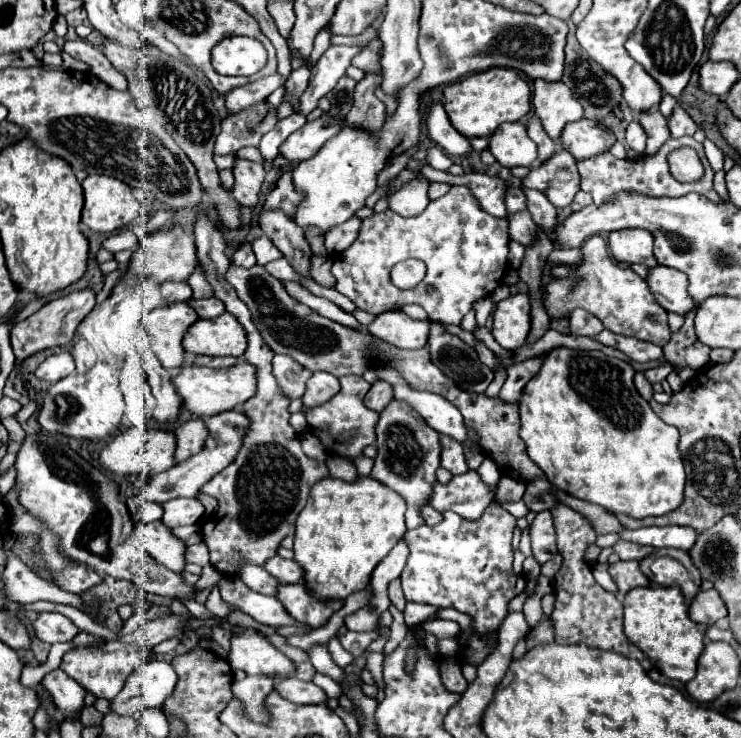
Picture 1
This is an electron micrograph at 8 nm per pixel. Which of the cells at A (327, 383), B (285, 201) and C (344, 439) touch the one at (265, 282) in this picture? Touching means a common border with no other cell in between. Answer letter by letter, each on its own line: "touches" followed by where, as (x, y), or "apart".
A: touches (327, 372)
B: apart
C: touches (351, 374)

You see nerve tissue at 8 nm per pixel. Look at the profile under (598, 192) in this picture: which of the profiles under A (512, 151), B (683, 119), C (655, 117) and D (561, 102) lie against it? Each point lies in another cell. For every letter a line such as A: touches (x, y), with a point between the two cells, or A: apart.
A: apart
B: touches (681, 136)
C: touches (658, 148)
D: apart

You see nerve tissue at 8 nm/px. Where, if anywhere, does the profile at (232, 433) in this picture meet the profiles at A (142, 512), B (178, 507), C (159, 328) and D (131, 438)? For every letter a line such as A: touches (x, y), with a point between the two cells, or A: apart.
A: touches (150, 500)
B: touches (176, 498)
C: apart
D: touches (165, 470)

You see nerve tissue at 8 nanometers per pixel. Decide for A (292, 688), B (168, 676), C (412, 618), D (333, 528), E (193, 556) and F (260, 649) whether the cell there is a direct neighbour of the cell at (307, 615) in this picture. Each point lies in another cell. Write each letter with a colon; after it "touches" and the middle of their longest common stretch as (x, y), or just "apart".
A: apart
B: apart
C: apart
D: touches (317, 599)
E: apart
F: apart

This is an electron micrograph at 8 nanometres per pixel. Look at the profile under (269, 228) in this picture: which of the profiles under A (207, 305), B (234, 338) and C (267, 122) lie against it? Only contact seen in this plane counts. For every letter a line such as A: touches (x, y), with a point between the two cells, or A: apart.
A: apart
B: apart
C: apart

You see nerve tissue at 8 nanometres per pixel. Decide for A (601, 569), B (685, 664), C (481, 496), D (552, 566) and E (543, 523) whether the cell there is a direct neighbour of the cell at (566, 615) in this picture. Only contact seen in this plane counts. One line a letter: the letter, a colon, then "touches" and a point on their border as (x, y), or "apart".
A: touches (600, 584)
B: touches (629, 639)
C: apart
D: touches (560, 566)
E: touches (555, 530)

